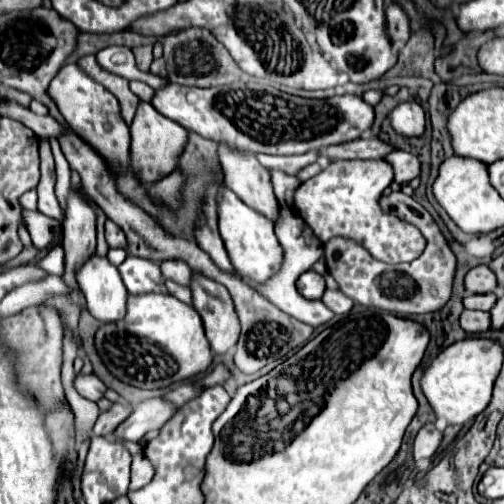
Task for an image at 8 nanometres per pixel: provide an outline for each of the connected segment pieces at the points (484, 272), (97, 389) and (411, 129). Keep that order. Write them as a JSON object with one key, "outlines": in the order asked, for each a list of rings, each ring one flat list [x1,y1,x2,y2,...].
{"outlines":[[[475,266,467,272,463,286,467,294,487,294,497,290,497,280,487,266]],[[95,374,77,376,77,378,75,378,75,388,77,388,77,392,79,392,81,396,85,396,85,398,89,398,89,400,93,400,93,402,101,400,103,394,105,394,105,390,107,390,107,386,105,386]],[[403,102,389,114,391,128,401,136,421,136,425,130,425,110,417,102]]]}

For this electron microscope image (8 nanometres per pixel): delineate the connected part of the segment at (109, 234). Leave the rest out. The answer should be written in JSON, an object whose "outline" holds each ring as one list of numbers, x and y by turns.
{"outline":[[111,220,105,222,105,238,107,238,109,248,127,248,127,238,125,238,123,230,117,224,113,224]]}

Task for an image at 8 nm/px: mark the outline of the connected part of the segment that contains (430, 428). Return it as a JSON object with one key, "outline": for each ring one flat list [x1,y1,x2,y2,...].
{"outline":[[425,424,415,438,415,446,413,446,415,462,423,458,431,458,439,448,439,444,441,444,441,432,435,428,435,424]]}

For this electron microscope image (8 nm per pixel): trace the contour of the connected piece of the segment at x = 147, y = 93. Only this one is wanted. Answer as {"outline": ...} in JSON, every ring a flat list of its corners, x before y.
{"outline":[[131,80,129,82,129,87,131,91,144,102,151,102,155,94,155,90,151,88,151,86,147,86,145,82,139,82,139,80]]}

